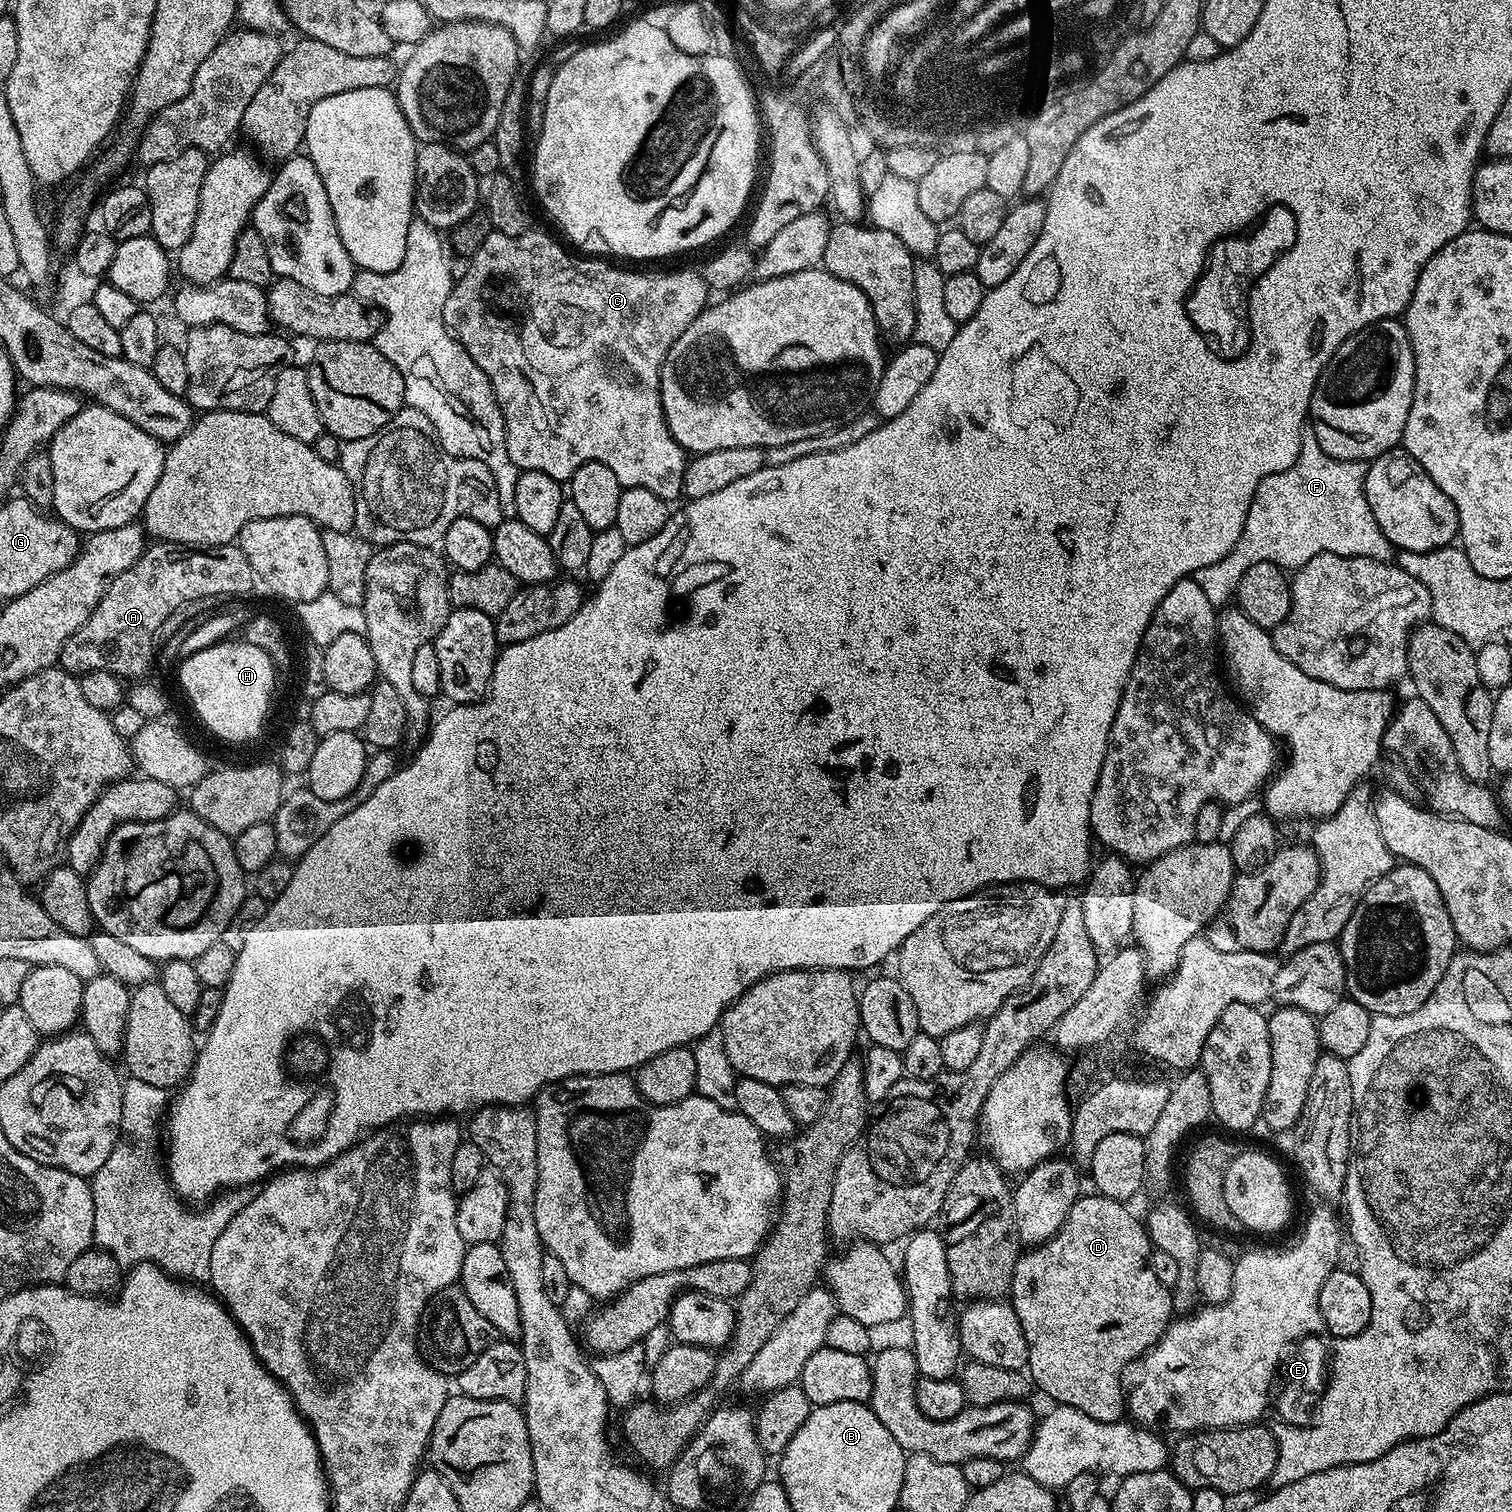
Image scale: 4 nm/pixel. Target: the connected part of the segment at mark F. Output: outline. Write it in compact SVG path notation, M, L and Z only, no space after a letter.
M1310 430L1305 431L1298 458L1294 458L1294 466L1290 466L1290 470L1282 470L1278 474L1262 478L1258 490L1254 490L1254 498L1246 514L1246 526L1242 526L1242 534L1238 542L1234 542L1230 554L1214 562L1214 566L1202 566L1202 570L1194 573L1194 579L1206 594L1206 599L1218 610L1223 609L1235 597L1238 582L1242 582L1242 574L1246 574L1246 570L1250 570L1254 562L1270 562L1285 570L1295 570L1323 552L1391 561L1394 555L1392 544L1386 534L1382 534L1374 518L1374 510L1370 510L1370 502L1366 502L1364 479L1367 473L1367 463L1330 458L1330 454L1326 454L1326 450L1318 446L1316 435Z

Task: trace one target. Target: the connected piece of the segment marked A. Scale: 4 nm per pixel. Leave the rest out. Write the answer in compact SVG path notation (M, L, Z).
M153 543L145 547L142 558L138 558L130 570L122 570L122 574L110 582L110 590L106 590L102 602L98 602L94 614L90 614L66 646L62 646L59 667L73 674L110 670L121 678L147 677L144 675L151 670L152 660L154 664L160 627L179 608L199 600L212 600L215 596L244 596L252 584L254 573L239 543L219 544L213 548Z

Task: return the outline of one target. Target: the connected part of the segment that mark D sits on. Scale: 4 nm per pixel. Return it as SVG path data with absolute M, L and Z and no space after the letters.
M1099 1194L1091 1195L1081 1195L1080 1199L1074 1202L1074 1206L1070 1206L1070 1214L1066 1214L1066 1222L1062 1222L1058 1234L1053 1236L1047 1244L1029 1247L1016 1259L1010 1289L1010 1303L1018 1314L1018 1322L1022 1326L1022 1334L1026 1338L1026 1346L1028 1347L1026 1372L1031 1383L1037 1389L1040 1387L1056 1404L1065 1404L1074 1410L1082 1410L1082 1414L1086 1414L1103 1424L1114 1424L1126 1412L1126 1388L1125 1385L1120 1385L1120 1379L1123 1378L1127 1368L1129 1371L1140 1357L1146 1355L1158 1343L1164 1331L1172 1323L1174 1319L1172 1293L1166 1286L1162 1286L1162 1282L1158 1282L1154 1270L1150 1270L1150 1254L1154 1249L1152 1240L1148 1236L1147 1227L1142 1223L1141 1217L1139 1220L1128 1209L1131 1207L1127 1203L1111 1200Z

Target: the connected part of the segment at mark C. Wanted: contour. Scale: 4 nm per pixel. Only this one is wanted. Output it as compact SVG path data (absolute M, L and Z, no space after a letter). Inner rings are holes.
M493 230L486 238L486 242L482 242L479 250L467 261L468 269L464 272L464 277L457 279L452 285L452 293L450 298L446 298L446 306L444 307L444 324L449 332L459 340L460 345L467 350L470 358L474 358L474 362L488 376L488 381L492 383L492 389L496 395L496 401L500 404L500 409L504 415L504 429L506 430L506 450L510 454L510 458L514 461L517 468L529 472L530 470L538 470L542 474L550 474L550 478L561 482L571 481L574 470L578 470L578 466L582 466L586 462L593 460L594 462L602 462L606 466L610 466L610 470L614 470L614 478L618 478L621 489L626 488L645 488L654 494L658 494L658 498L675 502L682 496L682 478L684 471L688 465L689 457L684 451L684 447L672 437L668 429L668 423L664 417L662 410L662 398L660 397L660 371L664 365L666 354L670 350L670 346L674 346L674 342L678 342L678 338L682 334L682 330L686 330L686 326L690 326L690 322L694 322L694 318L698 318L698 314L703 312L709 303L710 289L703 275L699 271L696 272L627 272L624 268L615 268L612 264L607 264L604 260L583 260L580 256L571 256L558 241L552 236L547 236L544 232L536 232L537 230L529 230L523 232L520 236L507 236L501 232Z

